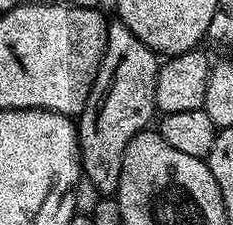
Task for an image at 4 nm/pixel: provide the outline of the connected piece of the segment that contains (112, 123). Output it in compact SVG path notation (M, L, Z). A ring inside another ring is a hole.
M87 110L77 115L78 149L82 152L82 173L102 196L114 196L120 184L120 168L124 168L124 148L140 131L155 121L156 110Z

